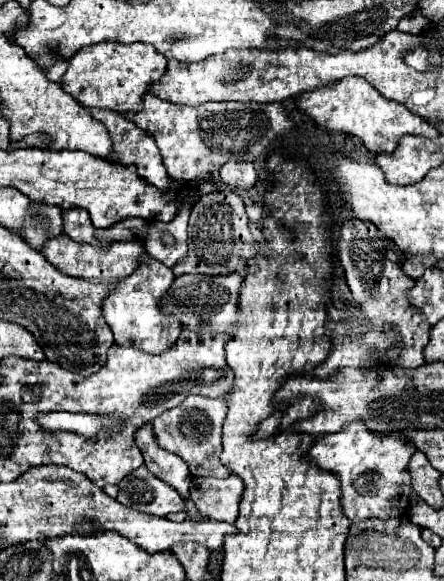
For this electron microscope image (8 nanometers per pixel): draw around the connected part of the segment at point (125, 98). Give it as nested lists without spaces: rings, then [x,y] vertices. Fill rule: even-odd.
[[[96,44],[94,48],[82,48],[78,56],[70,58],[62,90],[82,106],[106,108],[120,114],[138,112],[142,110],[142,96],[148,92],[148,86],[166,72],[166,64],[166,58],[148,44]]]

